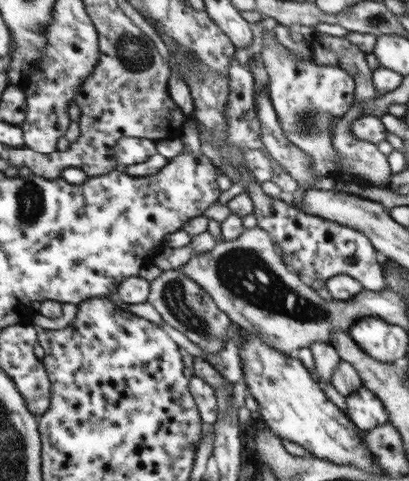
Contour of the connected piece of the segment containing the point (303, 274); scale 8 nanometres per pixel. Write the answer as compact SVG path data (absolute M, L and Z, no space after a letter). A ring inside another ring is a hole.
M243 171L243 179L247 183L248 194L253 201L257 227L262 228L274 239L283 262L302 279L308 282L314 279L327 281L331 277L346 274L356 278L366 290L382 291L387 287L380 252L360 230L304 213L292 202L279 201L264 194L262 185L254 181L250 173L246 174Z

